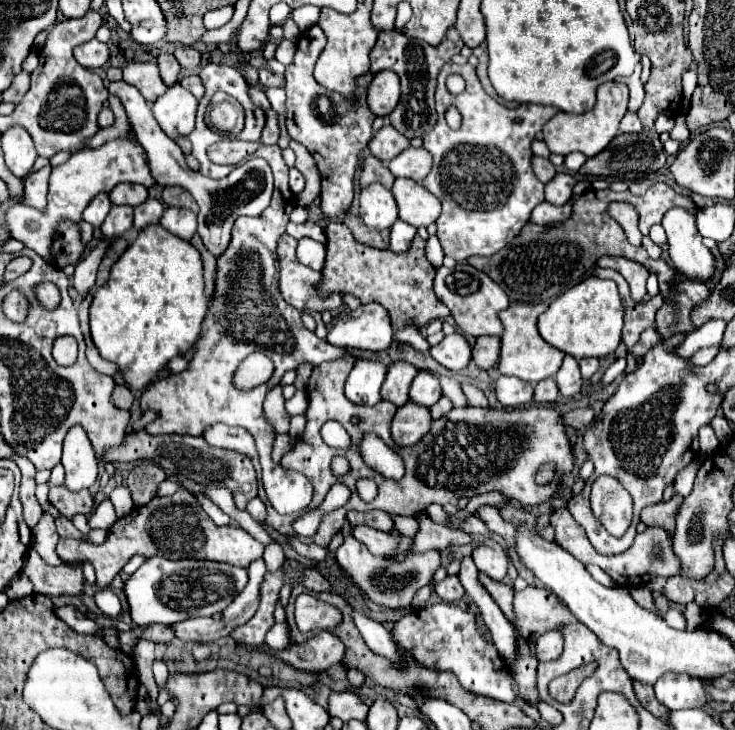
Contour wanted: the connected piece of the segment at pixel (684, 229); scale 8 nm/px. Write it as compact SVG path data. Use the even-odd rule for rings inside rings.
M672 207L666 211L662 227L668 235L670 259L676 271L690 279L708 281L714 273L714 257L702 243L702 235L696 227L696 215L682 207Z

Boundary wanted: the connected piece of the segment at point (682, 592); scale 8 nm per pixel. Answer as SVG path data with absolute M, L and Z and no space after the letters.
M680 577L668 579L666 585L664 585L662 595L664 595L668 601L680 603L680 605L686 605L686 603L694 601L694 591L690 591L690 581L688 581L688 579L680 579Z

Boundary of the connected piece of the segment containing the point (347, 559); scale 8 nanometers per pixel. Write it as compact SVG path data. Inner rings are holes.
M396 529L390 531L398 537L398 551L392 551L390 555L372 555L360 541L354 537L346 537L344 543L334 553L340 569L352 577L352 583L376 605L388 607L388 609L404 609L412 605L412 599L416 591L430 583L434 571L440 567L440 551L412 551L412 537L406 537L398 533ZM398 555L404 555L402 561L396 561Z

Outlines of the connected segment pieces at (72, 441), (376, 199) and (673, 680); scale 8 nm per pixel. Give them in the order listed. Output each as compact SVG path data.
M80 425L72 427L64 439L62 465L66 469L66 487L70 491L90 489L98 479L98 459Z
M372 183L360 193L360 217L370 229L390 229L398 219L398 207L392 193L380 183Z
M666 673L654 683L656 699L668 709L702 709L706 703L706 693L698 677L682 673Z

